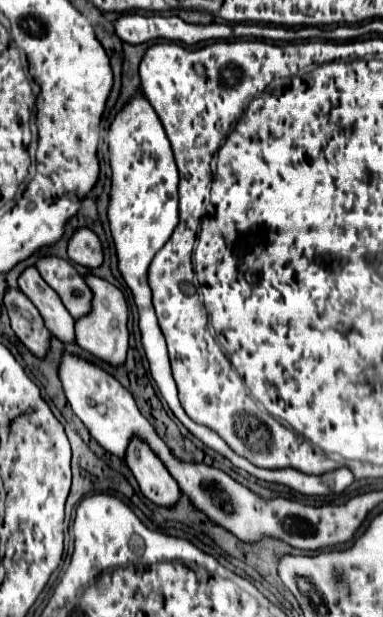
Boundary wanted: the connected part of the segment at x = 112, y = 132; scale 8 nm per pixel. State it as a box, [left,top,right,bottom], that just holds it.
[109,97,353,495]

